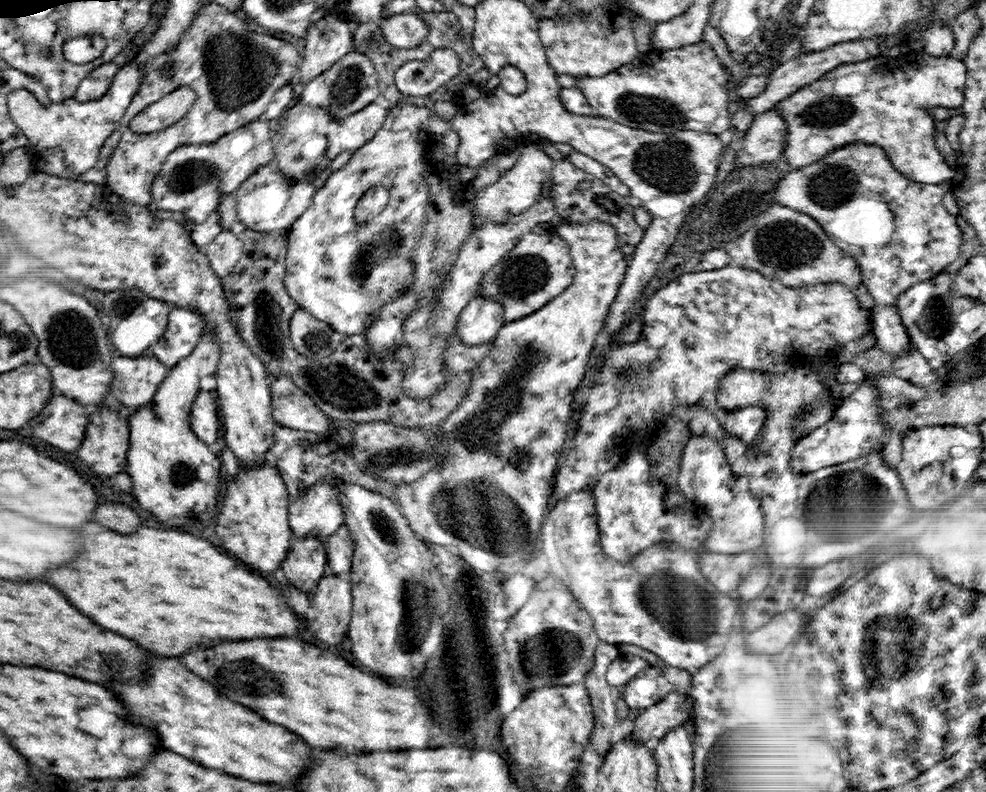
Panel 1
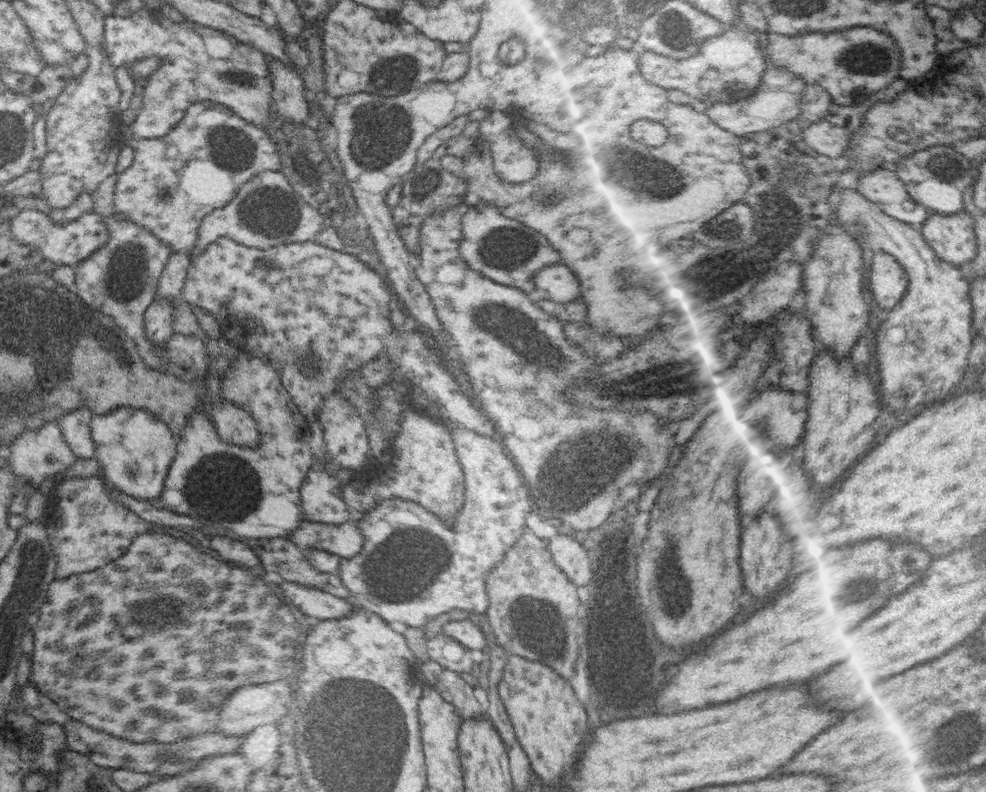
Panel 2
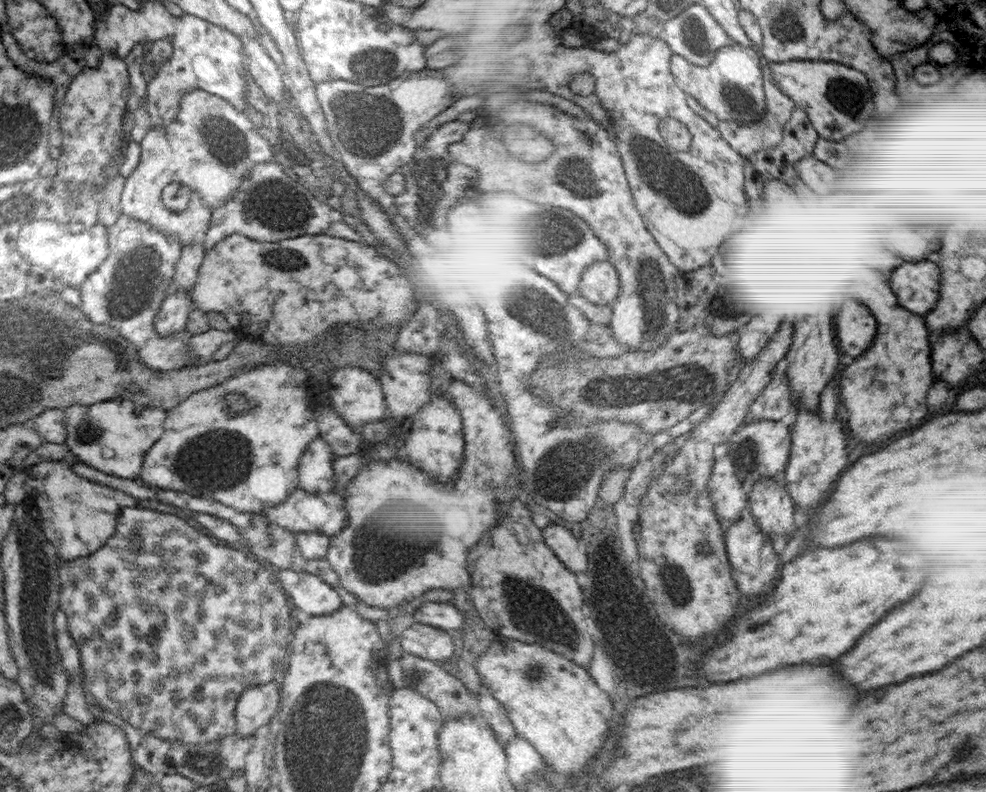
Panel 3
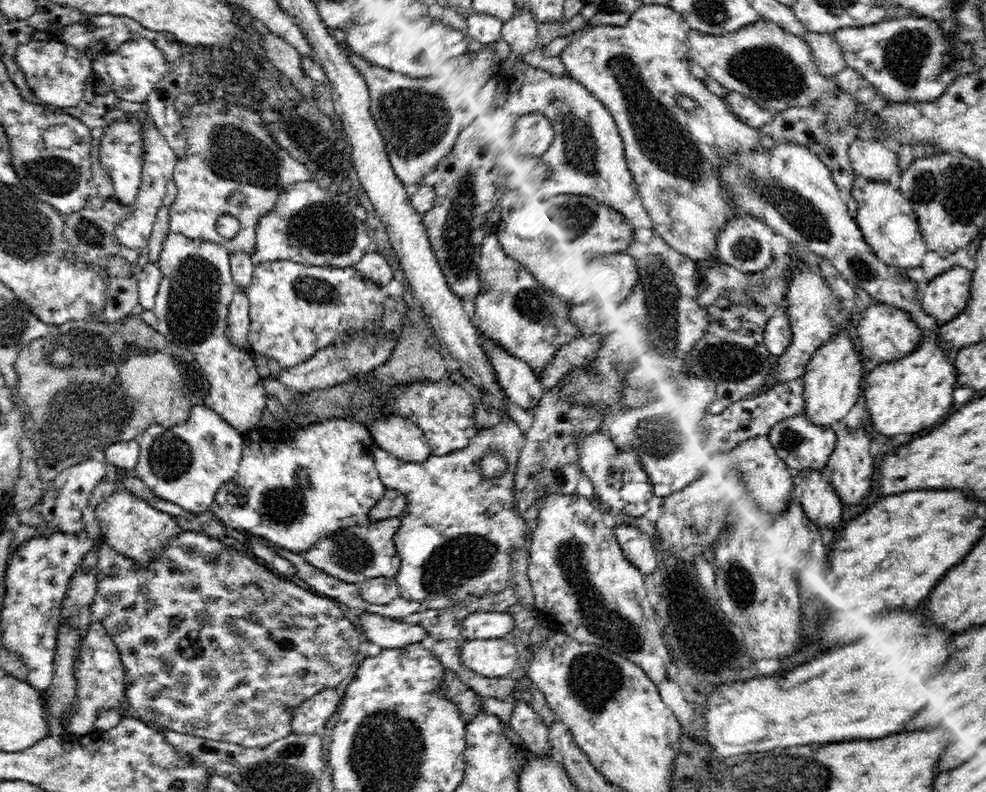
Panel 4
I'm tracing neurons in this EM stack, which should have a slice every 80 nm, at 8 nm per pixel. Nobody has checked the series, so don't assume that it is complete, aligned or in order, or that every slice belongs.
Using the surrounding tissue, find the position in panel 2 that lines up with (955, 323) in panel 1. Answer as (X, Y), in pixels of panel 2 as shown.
(113, 283)

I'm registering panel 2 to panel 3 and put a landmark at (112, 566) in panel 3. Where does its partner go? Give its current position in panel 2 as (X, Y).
(106, 579)

